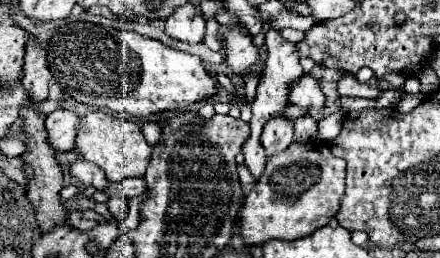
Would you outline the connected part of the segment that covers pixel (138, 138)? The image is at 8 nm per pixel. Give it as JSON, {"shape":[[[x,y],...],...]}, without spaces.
{"shape":[[[90,111],[82,117],[82,129],[76,137],[76,149],[86,161],[98,165],[106,173],[106,179],[110,183],[120,183],[126,177],[142,177],[152,153],[152,147],[146,143],[138,123],[102,111]]]}

